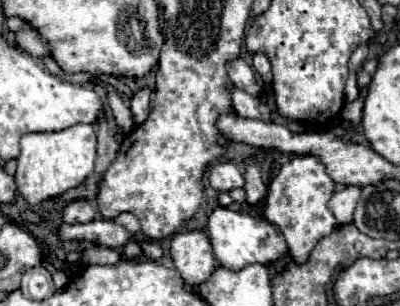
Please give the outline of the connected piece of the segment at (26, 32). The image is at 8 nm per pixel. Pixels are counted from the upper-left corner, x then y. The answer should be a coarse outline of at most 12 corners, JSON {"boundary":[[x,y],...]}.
{"boundary":[[23,26],[17,32],[17,46],[39,58],[49,56],[47,40]]}

